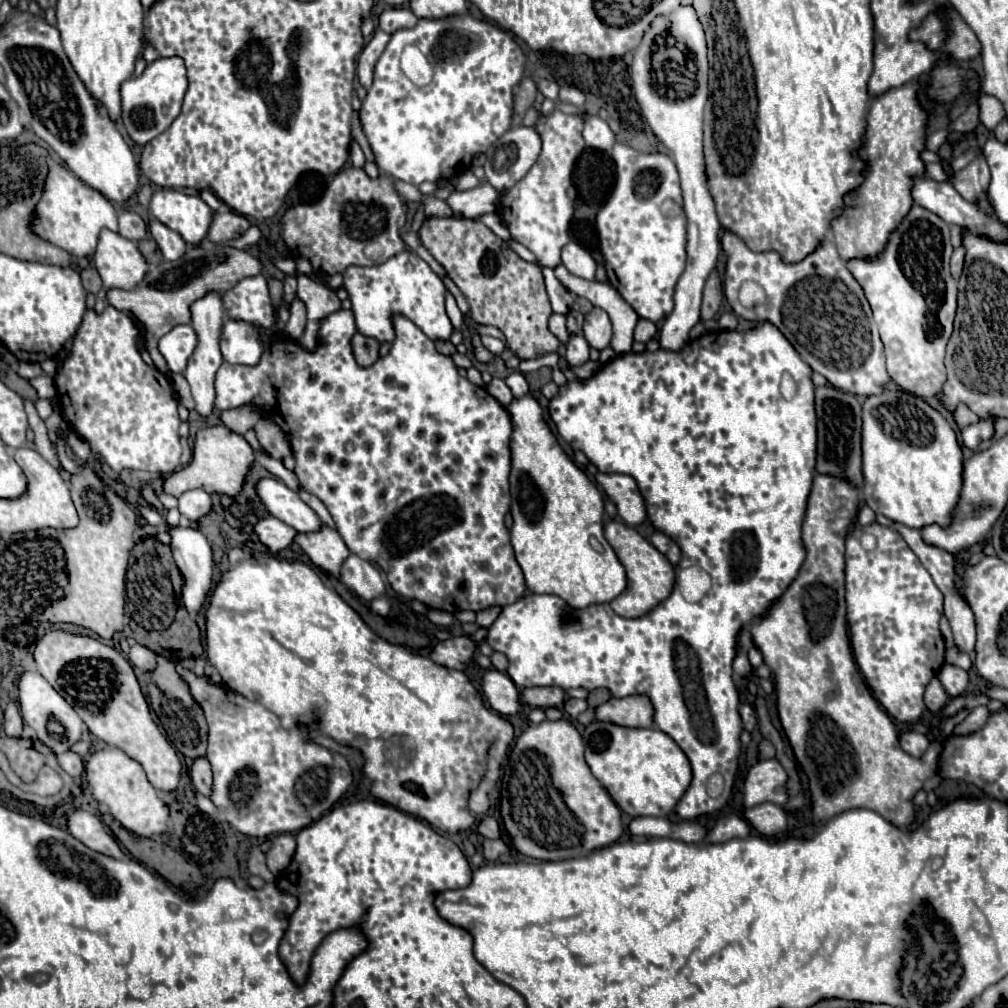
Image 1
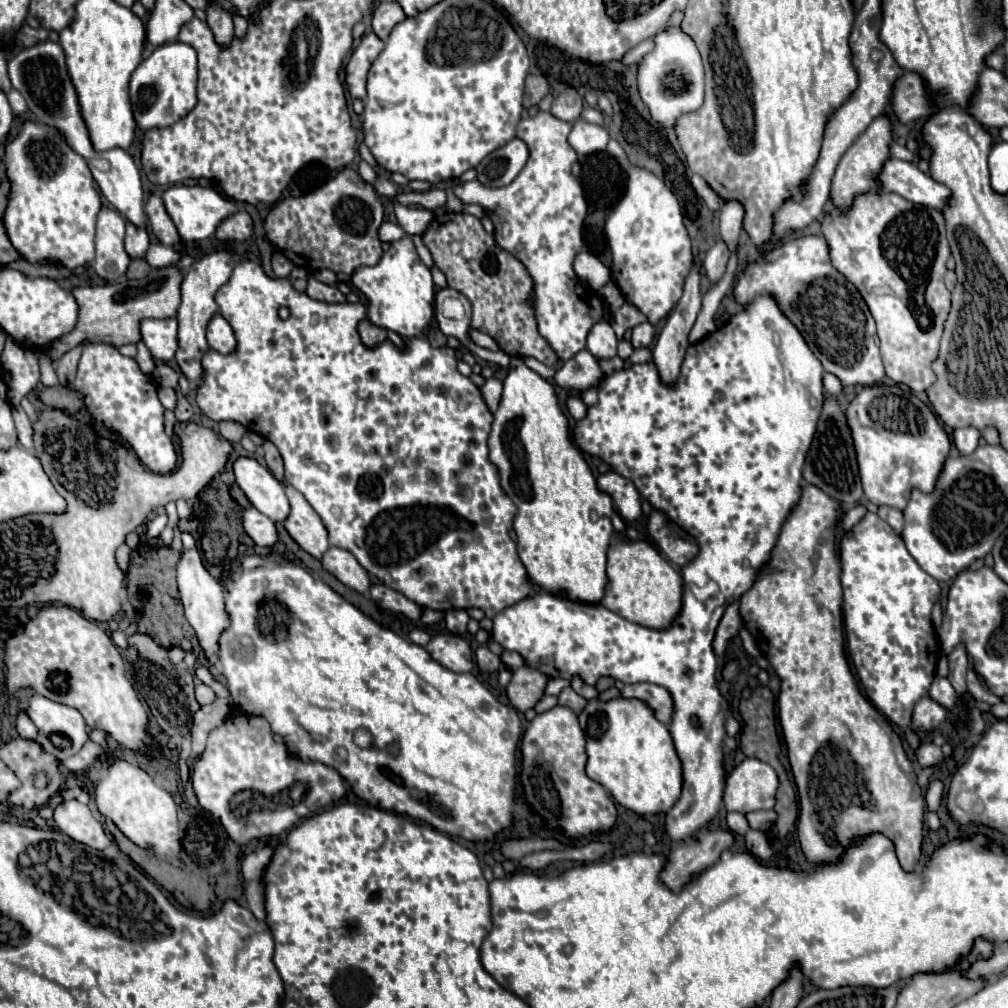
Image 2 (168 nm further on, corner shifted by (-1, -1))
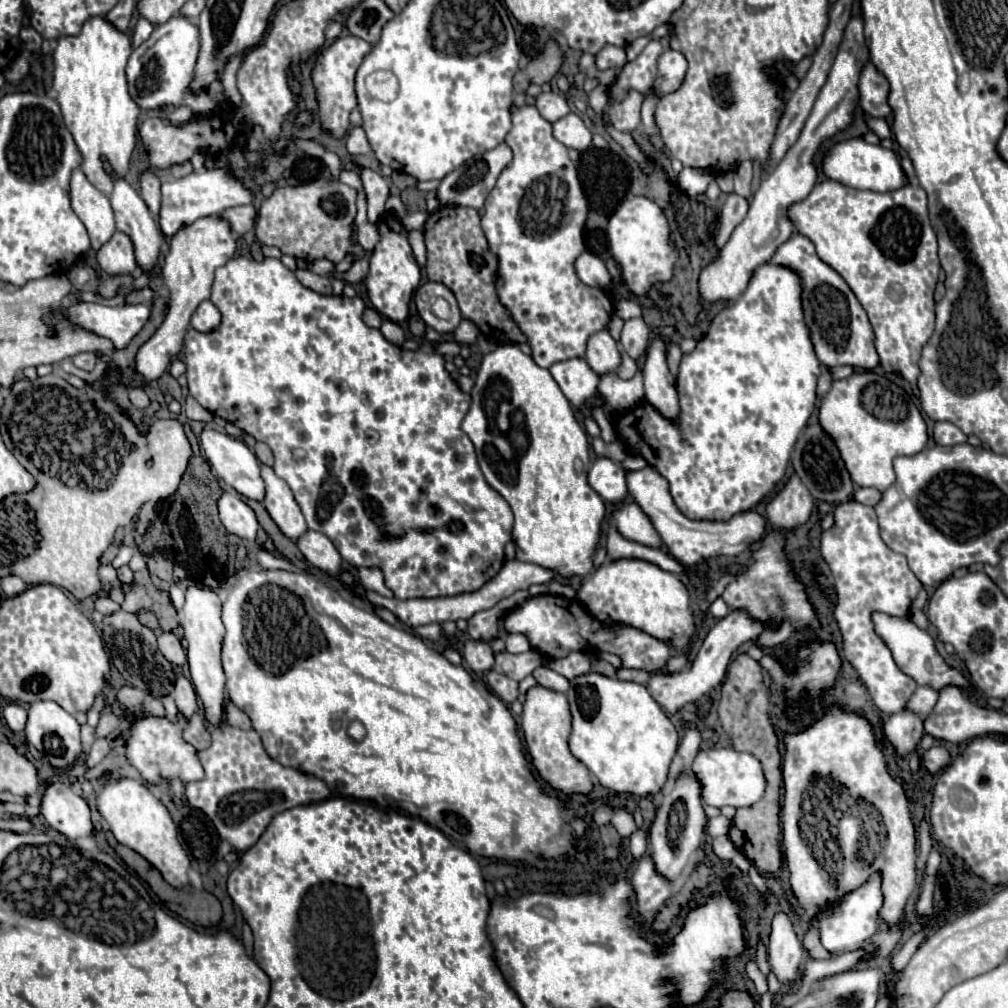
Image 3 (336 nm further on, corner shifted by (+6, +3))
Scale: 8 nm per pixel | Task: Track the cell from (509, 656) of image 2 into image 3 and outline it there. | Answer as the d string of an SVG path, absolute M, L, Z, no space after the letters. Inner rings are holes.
M507 634L505 636L505 650L511 652L511 654L521 654L521 652L527 652L531 646L529 646L529 640L527 638L521 638L521 634Z

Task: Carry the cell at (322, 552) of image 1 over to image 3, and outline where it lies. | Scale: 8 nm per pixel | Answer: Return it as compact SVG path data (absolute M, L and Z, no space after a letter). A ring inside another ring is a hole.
M261 466L261 476L267 486L267 496L263 504L269 516L287 538L297 542L307 532L307 522L291 488L281 478L277 478L273 468L269 466Z

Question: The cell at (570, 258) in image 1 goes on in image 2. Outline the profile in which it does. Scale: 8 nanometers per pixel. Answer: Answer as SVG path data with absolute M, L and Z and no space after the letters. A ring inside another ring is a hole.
M582 250L574 260L574 270L578 278L594 290L600 290L610 280L610 270L601 260L588 250Z

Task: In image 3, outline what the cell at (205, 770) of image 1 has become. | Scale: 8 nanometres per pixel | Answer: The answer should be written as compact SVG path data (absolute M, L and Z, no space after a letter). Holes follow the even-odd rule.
M177 678L177 686L173 690L173 698L177 702L179 712L185 716L185 720L191 720L191 716L201 710L197 694L195 694L195 688L193 688L189 678Z

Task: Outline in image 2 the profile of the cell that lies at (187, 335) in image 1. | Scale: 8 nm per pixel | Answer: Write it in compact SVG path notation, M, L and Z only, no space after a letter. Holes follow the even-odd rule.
M146 318L140 322L140 334L142 342L148 346L150 354L158 362L168 362L174 358L176 346L178 346L178 322L176 318Z

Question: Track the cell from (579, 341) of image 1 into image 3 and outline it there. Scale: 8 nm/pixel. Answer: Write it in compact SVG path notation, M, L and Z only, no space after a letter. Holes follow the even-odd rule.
M569 358L563 362L555 362L549 372L559 384L565 398L575 406L581 406L587 398L599 396L599 376L591 370L585 358Z

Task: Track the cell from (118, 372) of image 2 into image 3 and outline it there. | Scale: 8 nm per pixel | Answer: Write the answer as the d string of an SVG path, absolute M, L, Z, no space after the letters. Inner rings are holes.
M81 352L81 354L73 356L73 364L81 370L87 370L87 372L91 372L95 368L95 360L97 360L95 352Z

